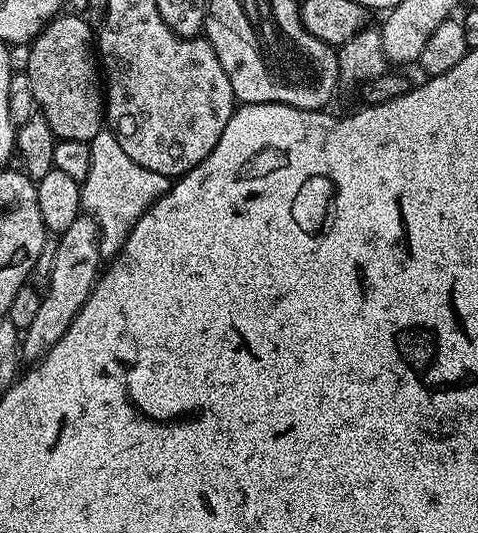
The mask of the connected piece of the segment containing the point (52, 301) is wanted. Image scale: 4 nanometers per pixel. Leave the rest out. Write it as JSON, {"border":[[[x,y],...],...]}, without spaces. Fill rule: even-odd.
{"border":[[[79,216],[57,239],[54,259],[50,262],[50,287],[41,295],[41,302],[32,324],[28,324],[20,338],[20,358],[23,363],[37,364],[54,347],[56,340],[68,332],[75,315],[82,310],[95,282],[100,277],[98,262],[103,261],[98,250],[98,224],[93,217]]]}

